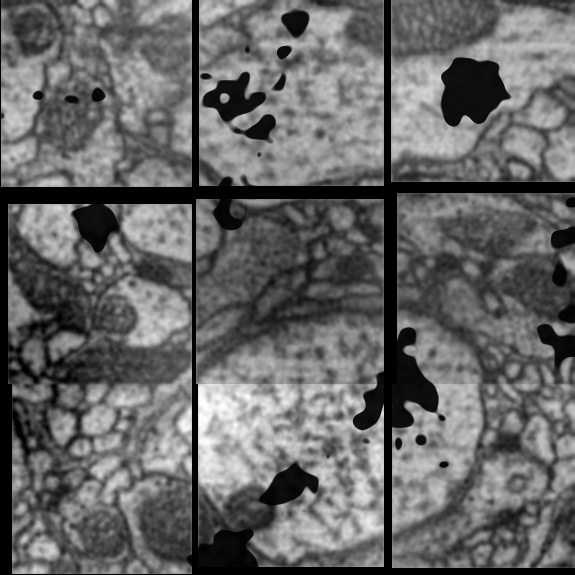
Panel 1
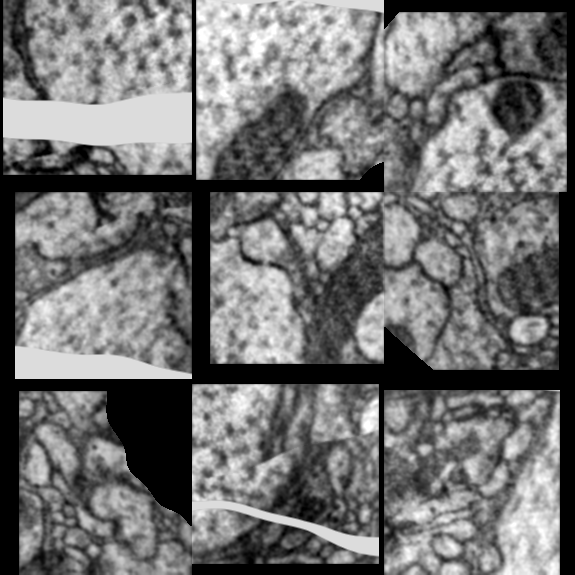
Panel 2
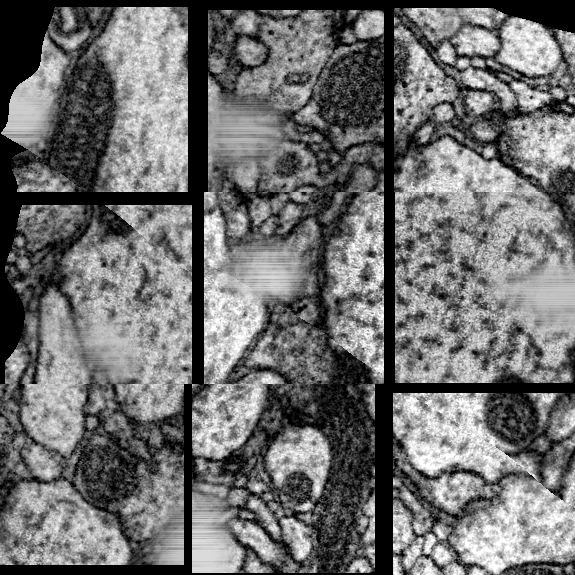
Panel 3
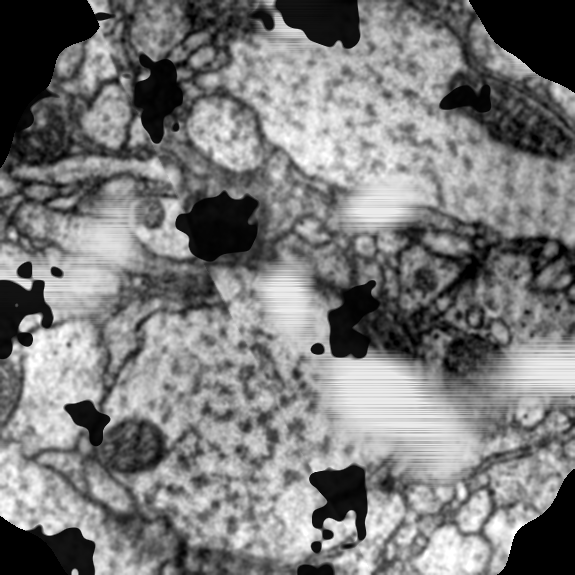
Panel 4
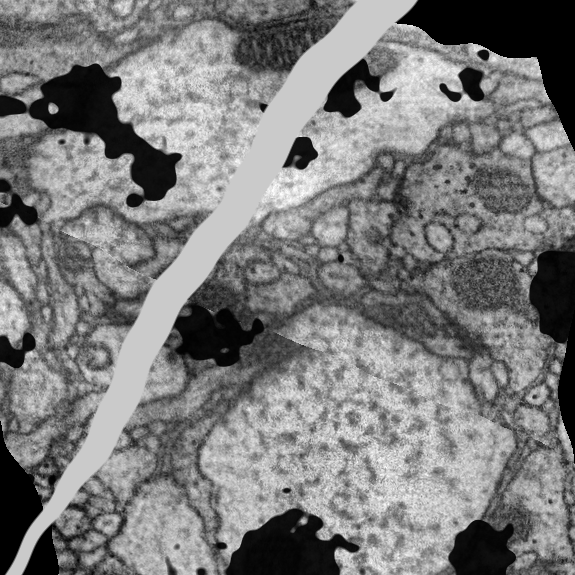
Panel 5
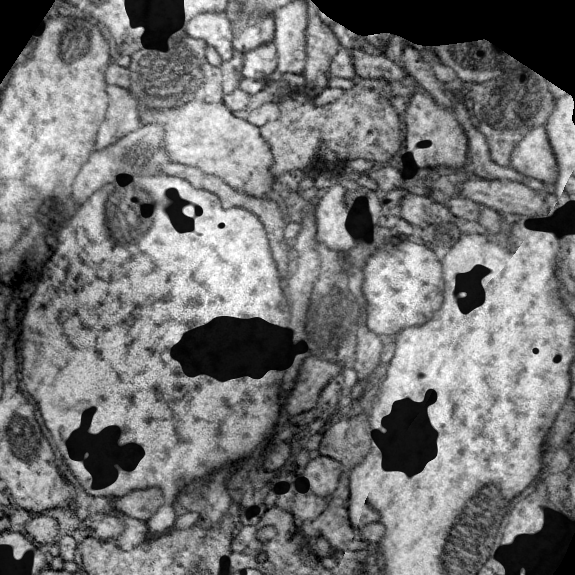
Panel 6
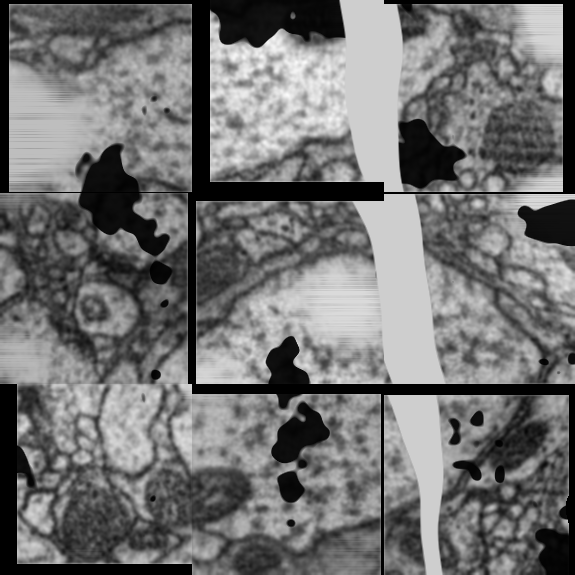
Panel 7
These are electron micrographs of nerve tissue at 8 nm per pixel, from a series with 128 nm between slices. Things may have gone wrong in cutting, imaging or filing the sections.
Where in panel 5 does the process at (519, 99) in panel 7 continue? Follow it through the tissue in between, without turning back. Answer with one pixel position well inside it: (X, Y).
(454, 182)

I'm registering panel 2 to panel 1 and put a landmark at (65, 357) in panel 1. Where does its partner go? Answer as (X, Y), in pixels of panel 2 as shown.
(24, 446)

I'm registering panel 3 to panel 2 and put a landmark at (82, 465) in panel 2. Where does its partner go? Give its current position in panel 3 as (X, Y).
(259, 562)

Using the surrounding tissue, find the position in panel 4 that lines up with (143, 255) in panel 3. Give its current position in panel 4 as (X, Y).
(424, 108)

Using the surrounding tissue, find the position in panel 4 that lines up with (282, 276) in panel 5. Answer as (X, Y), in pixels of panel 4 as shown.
(330, 239)

